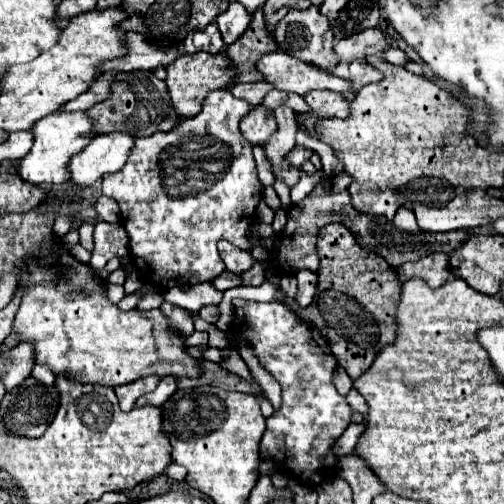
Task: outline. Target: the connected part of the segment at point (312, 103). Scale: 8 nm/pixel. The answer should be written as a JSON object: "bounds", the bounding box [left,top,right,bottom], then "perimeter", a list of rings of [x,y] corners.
{"bounds":[298,90,350,124],"perimeter":[[[314,90],[306,96],[308,106],[312,108],[312,114],[298,116],[300,124],[308,124],[310,118],[346,118],[350,114],[350,102],[344,94],[328,92],[328,90]]]}

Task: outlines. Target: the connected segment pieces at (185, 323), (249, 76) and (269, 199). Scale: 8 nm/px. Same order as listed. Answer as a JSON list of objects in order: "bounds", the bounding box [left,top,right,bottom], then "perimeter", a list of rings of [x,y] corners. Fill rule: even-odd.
[{"bounds":[160,302,194,336],"perimeter":[[[164,302],[160,310],[172,320],[174,328],[178,328],[182,336],[190,336],[194,332],[194,314],[190,314],[188,310],[182,310],[180,306],[170,304],[170,302]]]},{"bounds":[226,8,276,82],"perimeter":[[[258,8],[252,16],[248,30],[242,34],[242,38],[228,46],[226,56],[236,64],[238,82],[260,82],[264,78],[256,76],[256,60],[264,52],[276,50],[276,40],[272,40],[272,34],[266,30],[264,12],[262,8]]]},{"bounds":[262,186,282,212],"perimeter":[[[264,186],[264,190],[262,190],[262,200],[264,200],[274,212],[282,208],[282,206],[280,206],[280,198],[278,198],[278,194],[274,192],[272,186]]]}]

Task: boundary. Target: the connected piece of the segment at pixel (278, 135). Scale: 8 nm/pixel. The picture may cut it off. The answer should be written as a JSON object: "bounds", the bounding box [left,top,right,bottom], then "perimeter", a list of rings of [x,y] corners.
{"bounds":[264,106,300,188],"perimeter":[[[280,106],[274,110],[276,122],[278,122],[278,130],[268,138],[268,144],[264,144],[264,156],[270,162],[270,170],[274,174],[274,178],[282,180],[288,188],[296,186],[300,180],[300,172],[294,172],[296,168],[292,168],[286,160],[288,152],[296,146],[296,118],[292,108]]]}

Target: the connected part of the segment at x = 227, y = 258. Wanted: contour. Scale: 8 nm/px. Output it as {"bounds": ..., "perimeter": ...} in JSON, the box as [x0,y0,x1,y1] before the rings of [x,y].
{"bounds":[218,240,254,274],"perimeter":[[[220,240],[220,242],[218,242],[218,250],[220,250],[222,262],[226,264],[226,270],[228,270],[228,272],[242,274],[242,272],[250,270],[250,268],[252,268],[252,264],[254,264],[254,258],[252,258],[252,254],[250,254],[250,252],[240,250],[240,248],[232,246],[230,242]]]}

